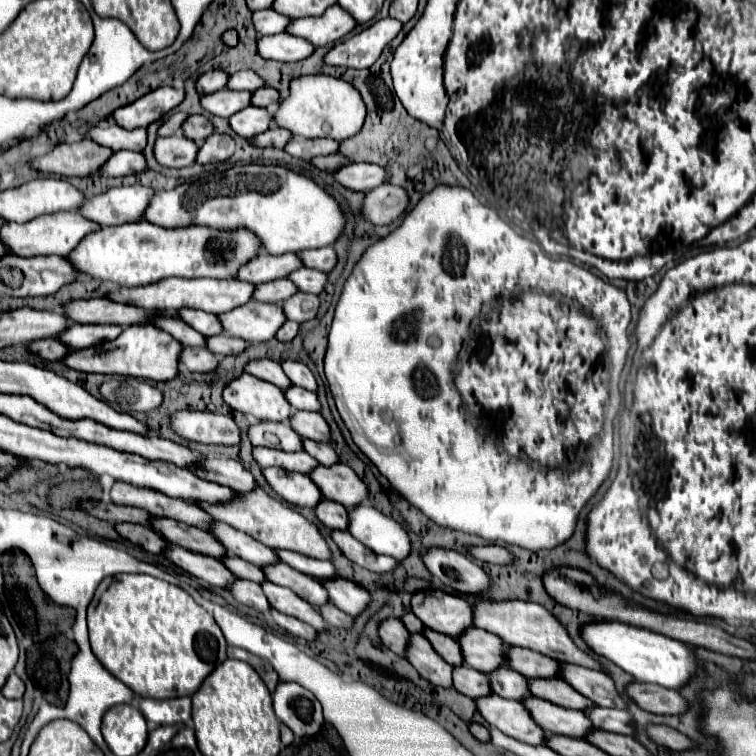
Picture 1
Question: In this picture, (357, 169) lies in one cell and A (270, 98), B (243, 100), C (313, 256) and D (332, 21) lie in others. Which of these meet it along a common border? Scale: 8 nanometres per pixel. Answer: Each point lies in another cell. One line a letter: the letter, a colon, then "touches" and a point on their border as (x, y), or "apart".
A: apart
B: apart
C: apart
D: apart

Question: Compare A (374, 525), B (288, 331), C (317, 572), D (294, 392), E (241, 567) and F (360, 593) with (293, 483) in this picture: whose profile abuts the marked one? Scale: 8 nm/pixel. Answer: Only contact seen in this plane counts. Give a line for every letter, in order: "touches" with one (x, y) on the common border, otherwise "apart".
A: apart
B: apart
C: apart
D: apart
E: apart
F: apart

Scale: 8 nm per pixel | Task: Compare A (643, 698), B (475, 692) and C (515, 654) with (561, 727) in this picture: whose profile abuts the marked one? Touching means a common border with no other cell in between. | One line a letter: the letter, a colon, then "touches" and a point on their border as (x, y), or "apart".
A: apart
B: apart
C: apart

